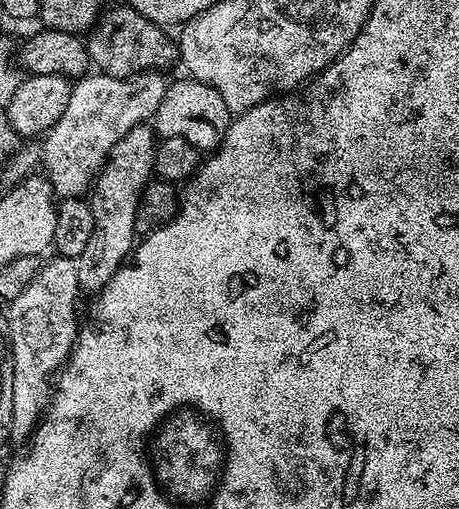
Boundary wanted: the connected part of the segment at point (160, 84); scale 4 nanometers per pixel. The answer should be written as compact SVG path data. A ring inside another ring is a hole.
M145 70L132 78L90 72L73 85L70 104L66 104L66 112L43 135L40 151L43 177L51 184L57 199L87 195L96 175L104 169L114 144L135 126L155 119L169 84L169 79L164 77L155 70Z

